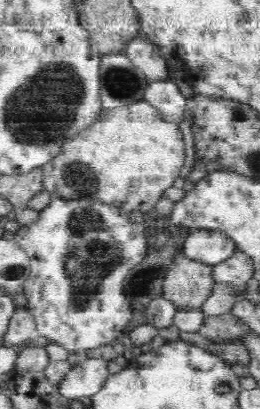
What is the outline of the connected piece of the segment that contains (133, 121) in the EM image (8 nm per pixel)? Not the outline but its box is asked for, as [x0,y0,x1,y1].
[42,99,185,215]

